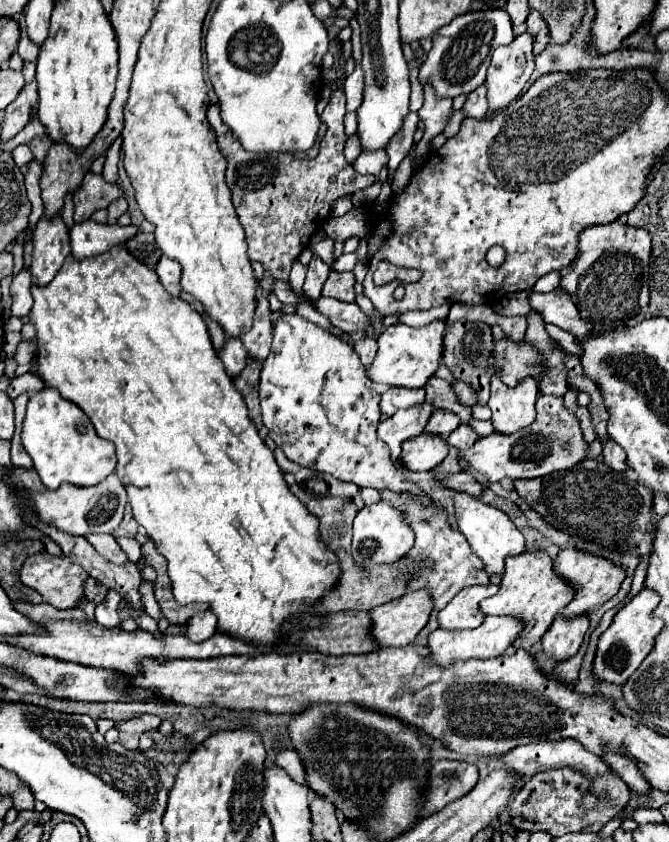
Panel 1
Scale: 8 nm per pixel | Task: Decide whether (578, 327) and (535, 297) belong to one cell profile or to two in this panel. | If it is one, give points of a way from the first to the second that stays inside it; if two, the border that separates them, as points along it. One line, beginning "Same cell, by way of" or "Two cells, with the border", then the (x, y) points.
Same cell, by way of (570, 321)

